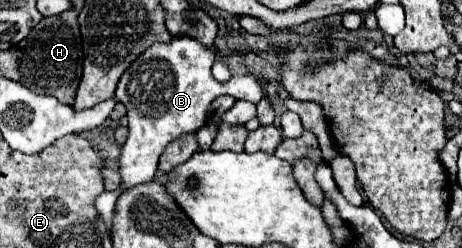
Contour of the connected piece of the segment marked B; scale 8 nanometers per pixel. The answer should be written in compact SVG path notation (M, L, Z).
M174 37L170 43L154 43L148 47L148 51L144 51L144 55L140 55L140 59L136 59L136 63L132 63L132 67L122 75L116 87L116 99L128 109L130 129L120 157L122 185L120 191L104 191L96 199L96 209L108 227L112 223L118 195L138 183L152 181L164 147L172 139L178 139L178 135L196 133L200 127L204 127L208 107L216 97L232 95L234 99L244 99L250 103L258 103L264 97L262 85L254 75L234 75L228 83L218 83L210 71L212 63L212 49L200 45L192 37Z

